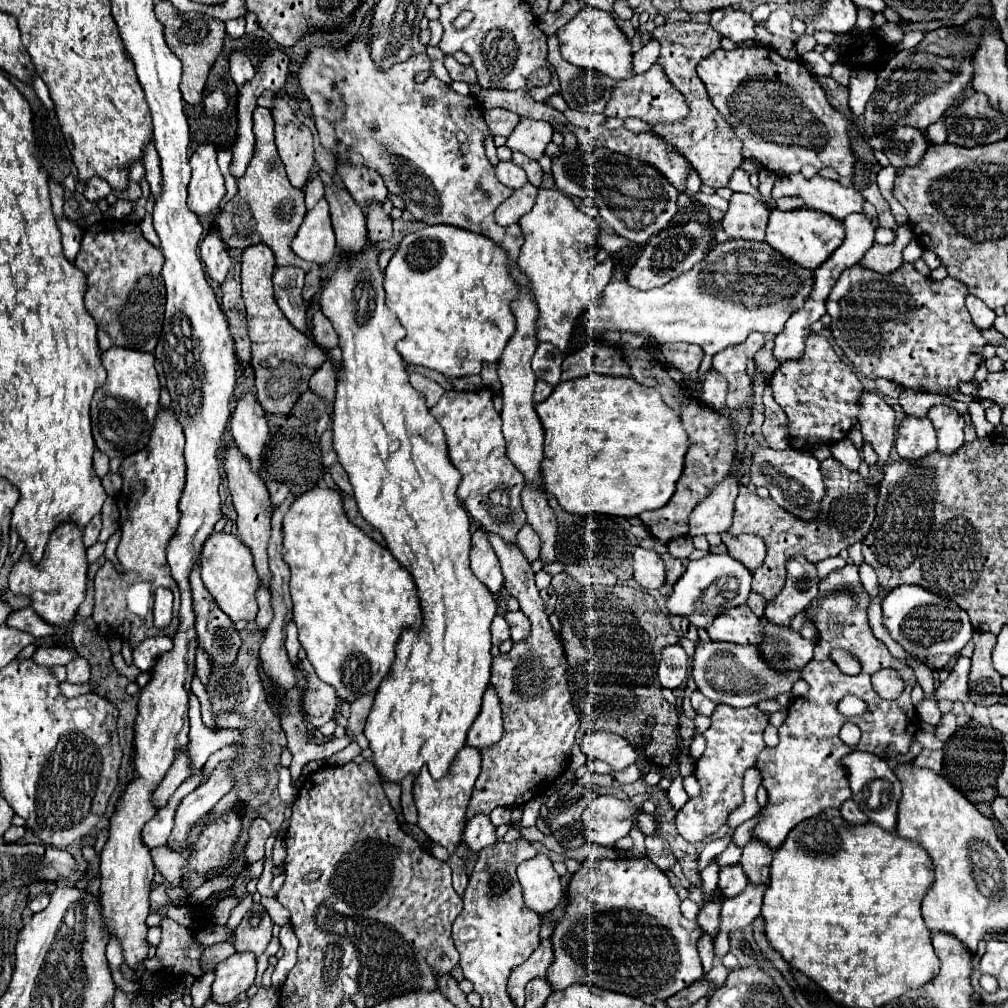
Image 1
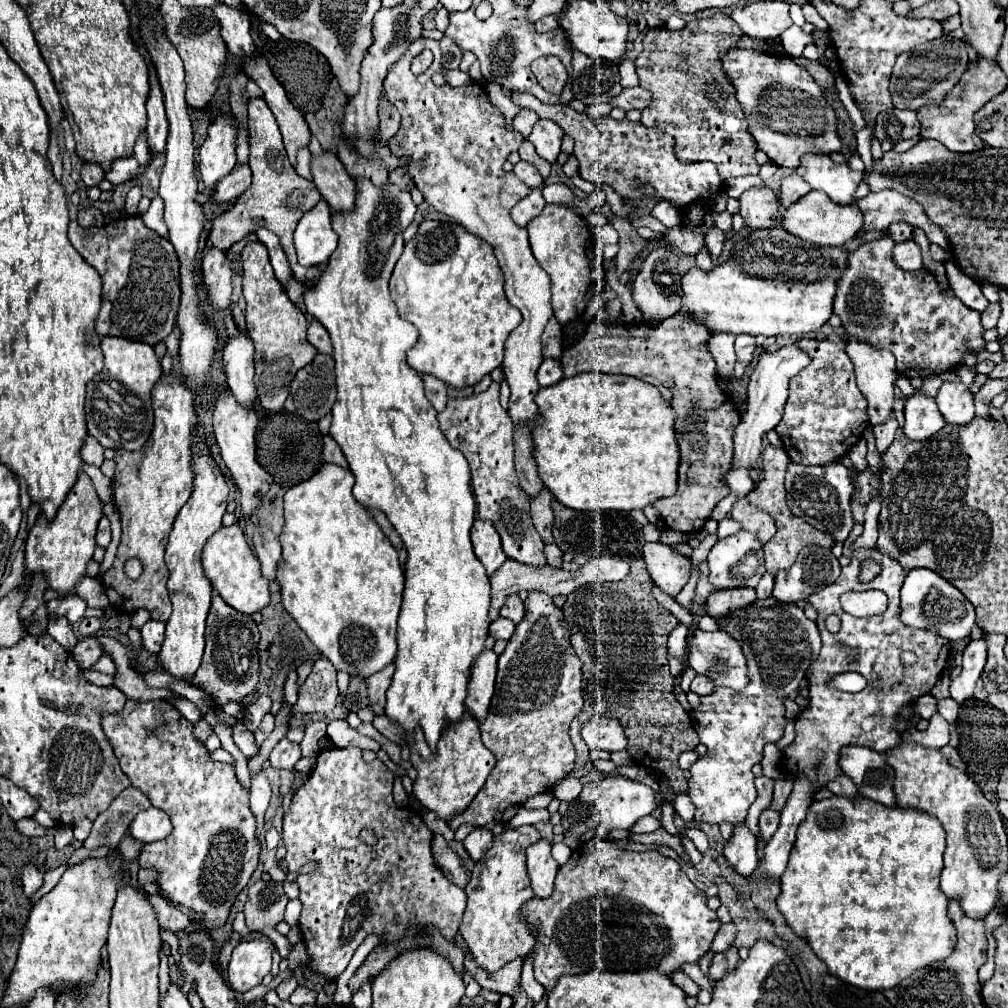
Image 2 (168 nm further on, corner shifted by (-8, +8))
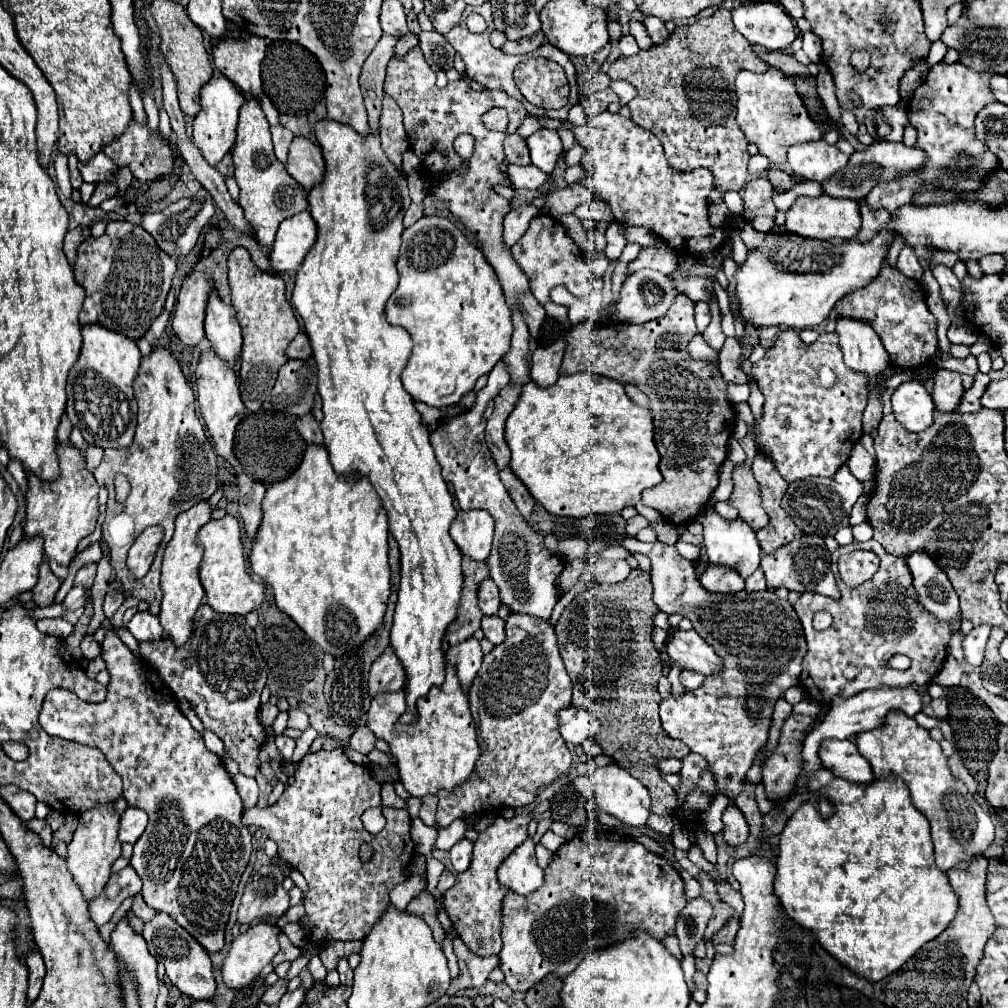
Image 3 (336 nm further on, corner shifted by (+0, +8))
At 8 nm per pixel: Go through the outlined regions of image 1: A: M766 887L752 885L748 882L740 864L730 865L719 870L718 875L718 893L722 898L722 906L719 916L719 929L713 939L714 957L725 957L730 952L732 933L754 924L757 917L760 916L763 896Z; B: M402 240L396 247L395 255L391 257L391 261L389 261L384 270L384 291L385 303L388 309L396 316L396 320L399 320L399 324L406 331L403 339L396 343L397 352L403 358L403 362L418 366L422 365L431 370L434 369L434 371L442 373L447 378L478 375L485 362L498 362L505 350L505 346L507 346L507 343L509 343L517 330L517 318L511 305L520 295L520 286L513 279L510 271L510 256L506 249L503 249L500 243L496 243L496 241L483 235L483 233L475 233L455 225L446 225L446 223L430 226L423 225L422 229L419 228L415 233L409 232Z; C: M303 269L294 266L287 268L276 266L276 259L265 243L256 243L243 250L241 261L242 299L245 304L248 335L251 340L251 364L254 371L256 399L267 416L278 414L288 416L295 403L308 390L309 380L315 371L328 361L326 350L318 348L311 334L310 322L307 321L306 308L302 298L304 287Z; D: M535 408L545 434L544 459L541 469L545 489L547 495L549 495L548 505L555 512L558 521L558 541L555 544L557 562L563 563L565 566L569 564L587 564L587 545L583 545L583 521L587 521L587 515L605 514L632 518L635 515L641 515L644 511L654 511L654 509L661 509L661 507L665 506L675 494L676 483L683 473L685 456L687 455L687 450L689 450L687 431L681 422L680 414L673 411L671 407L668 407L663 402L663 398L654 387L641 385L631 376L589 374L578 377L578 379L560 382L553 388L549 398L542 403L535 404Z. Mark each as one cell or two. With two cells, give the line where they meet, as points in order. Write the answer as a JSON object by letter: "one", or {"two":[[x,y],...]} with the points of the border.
{"A":{"two":[[749,883],[737,895],[722,899]]},"B":"one","C":{"two":[[276,266],[271,278],[275,303],[283,315],[296,328],[313,340]]},"D":{"two":[[549,496],[551,495],[563,509],[586,515]]}}

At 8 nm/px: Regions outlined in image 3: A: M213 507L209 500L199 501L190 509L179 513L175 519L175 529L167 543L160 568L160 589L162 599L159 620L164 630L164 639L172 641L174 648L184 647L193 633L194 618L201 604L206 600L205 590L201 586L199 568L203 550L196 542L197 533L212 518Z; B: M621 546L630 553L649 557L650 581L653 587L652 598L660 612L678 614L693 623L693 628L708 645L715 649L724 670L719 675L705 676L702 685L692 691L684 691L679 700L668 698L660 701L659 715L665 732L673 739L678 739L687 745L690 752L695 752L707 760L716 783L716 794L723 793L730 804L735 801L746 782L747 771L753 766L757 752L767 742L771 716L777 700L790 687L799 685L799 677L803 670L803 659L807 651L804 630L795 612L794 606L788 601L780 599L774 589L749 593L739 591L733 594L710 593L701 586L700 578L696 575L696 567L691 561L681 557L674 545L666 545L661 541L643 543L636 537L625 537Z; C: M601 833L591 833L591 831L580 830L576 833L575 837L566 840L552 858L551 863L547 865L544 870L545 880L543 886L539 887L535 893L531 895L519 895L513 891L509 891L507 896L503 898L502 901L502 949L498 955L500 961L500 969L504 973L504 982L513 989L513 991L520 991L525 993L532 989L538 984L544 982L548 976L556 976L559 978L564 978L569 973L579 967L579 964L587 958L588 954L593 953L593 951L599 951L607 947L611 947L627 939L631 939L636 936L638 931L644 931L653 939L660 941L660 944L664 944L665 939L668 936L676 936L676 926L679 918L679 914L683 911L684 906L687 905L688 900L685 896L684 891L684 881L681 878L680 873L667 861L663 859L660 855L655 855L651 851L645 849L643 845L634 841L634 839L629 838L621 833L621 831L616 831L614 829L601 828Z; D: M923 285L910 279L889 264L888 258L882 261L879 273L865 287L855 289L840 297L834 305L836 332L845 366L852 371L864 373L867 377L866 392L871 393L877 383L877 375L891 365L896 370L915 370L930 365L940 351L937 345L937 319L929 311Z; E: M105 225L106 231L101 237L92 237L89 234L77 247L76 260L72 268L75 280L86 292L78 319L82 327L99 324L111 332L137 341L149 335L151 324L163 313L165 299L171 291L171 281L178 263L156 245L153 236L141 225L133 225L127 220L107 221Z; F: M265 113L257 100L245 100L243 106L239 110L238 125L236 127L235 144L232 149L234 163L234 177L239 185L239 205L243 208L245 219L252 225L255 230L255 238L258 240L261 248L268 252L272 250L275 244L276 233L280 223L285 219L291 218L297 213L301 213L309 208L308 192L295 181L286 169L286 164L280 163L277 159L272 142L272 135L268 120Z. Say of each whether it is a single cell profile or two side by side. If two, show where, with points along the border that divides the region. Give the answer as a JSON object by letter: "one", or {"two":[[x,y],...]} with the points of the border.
{"A":"one","B":"one","C":"one","D":{"two":[[835,317],[841,315],[866,322],[882,342],[891,364]]},"E":"one","F":"one"}

